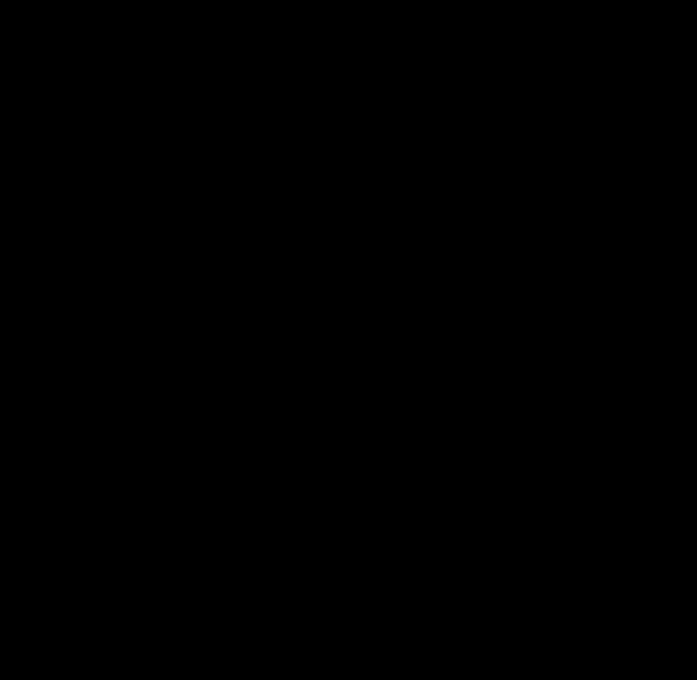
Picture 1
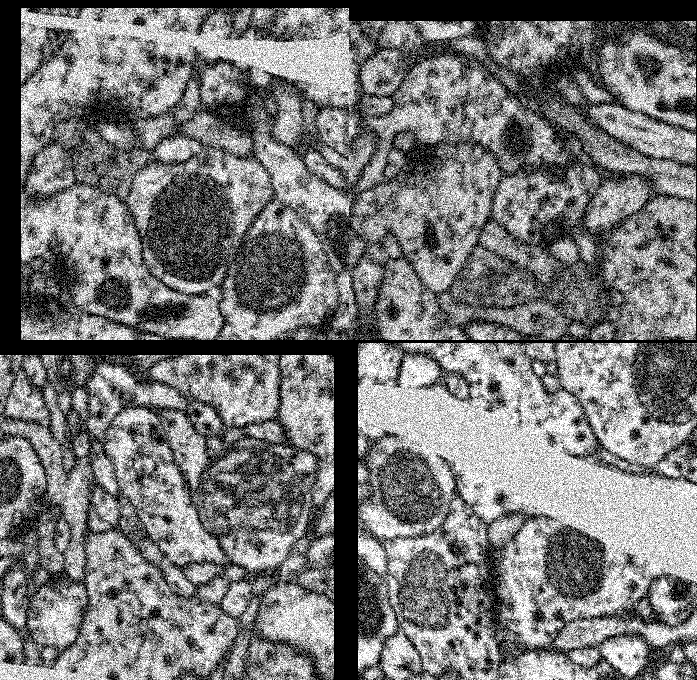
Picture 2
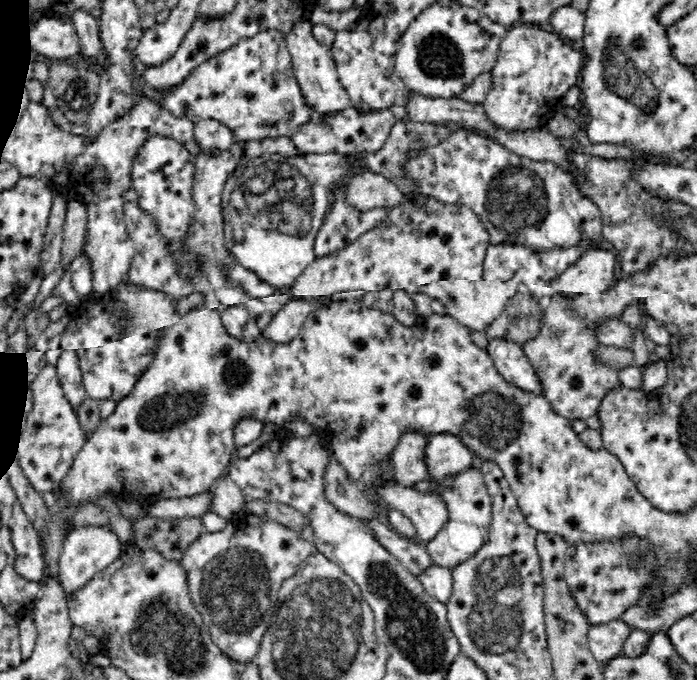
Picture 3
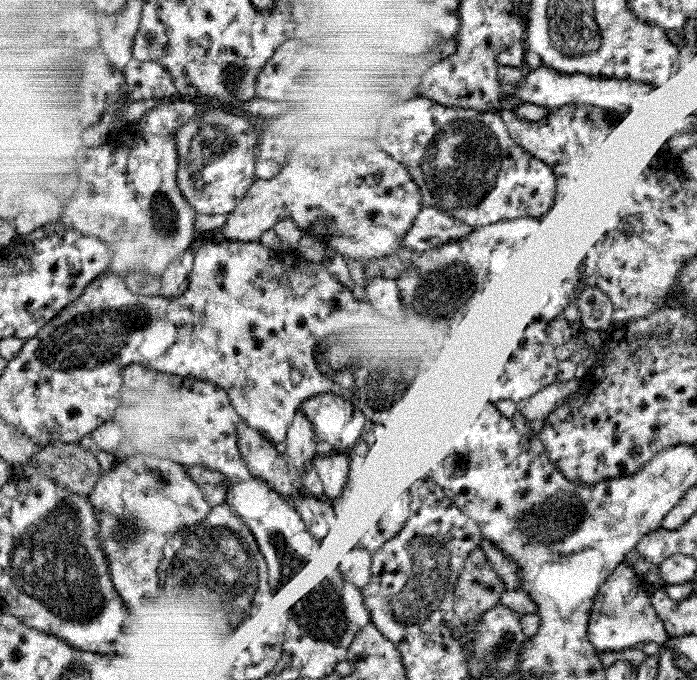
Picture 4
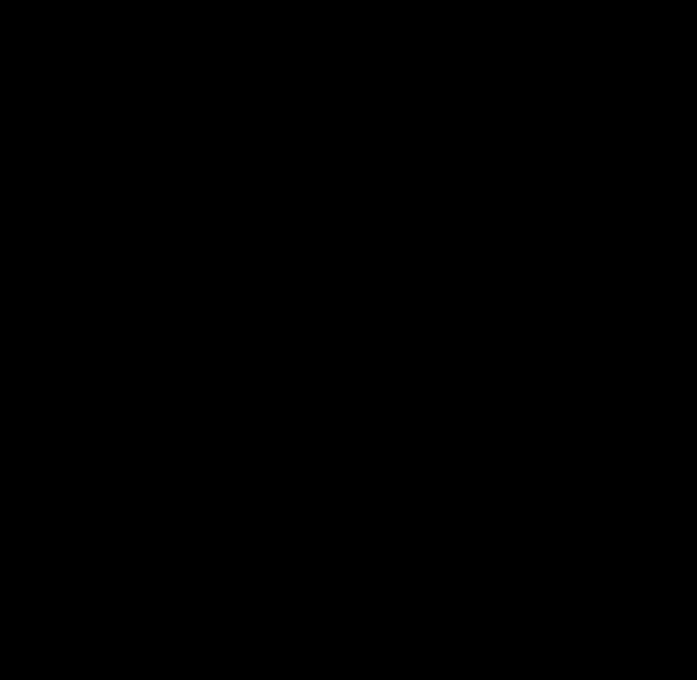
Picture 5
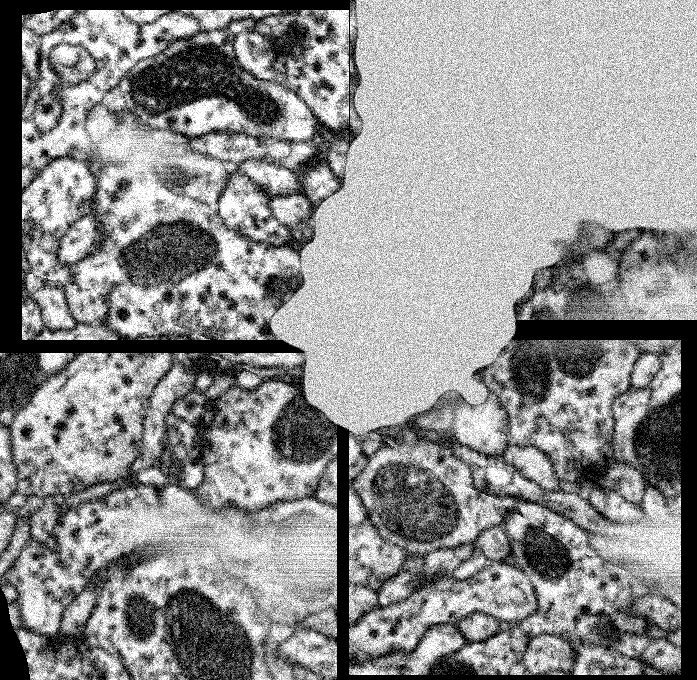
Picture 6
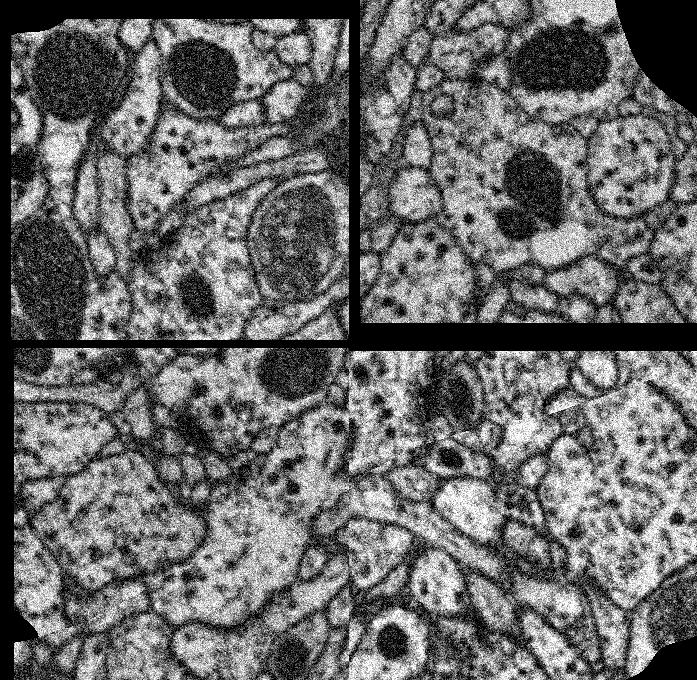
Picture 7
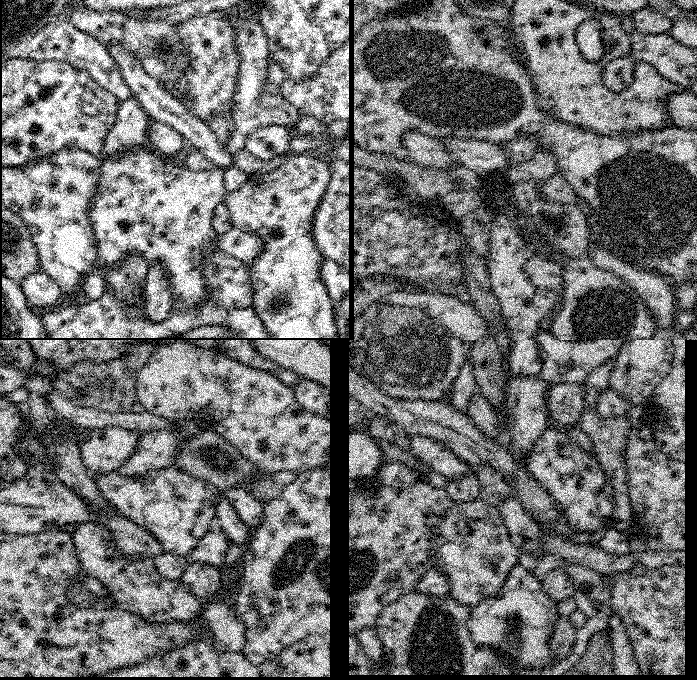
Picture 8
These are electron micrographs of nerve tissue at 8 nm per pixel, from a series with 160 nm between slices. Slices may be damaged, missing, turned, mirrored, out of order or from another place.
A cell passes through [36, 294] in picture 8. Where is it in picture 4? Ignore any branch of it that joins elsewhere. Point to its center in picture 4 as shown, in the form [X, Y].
[376, 529]

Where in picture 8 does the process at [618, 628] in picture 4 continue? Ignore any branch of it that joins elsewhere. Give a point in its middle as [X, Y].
[31, 108]

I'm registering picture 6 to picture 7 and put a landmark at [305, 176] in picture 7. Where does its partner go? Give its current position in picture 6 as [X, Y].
[462, 548]

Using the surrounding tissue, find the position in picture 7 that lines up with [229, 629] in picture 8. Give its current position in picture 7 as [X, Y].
[617, 260]

